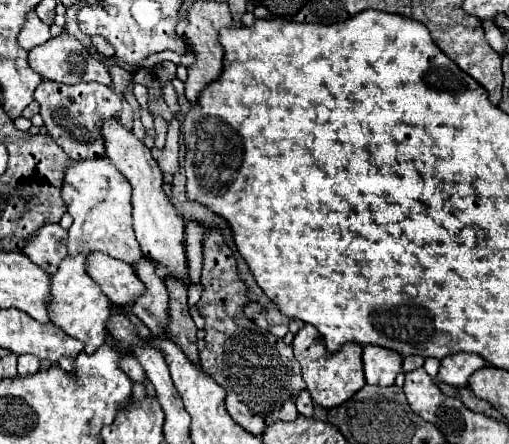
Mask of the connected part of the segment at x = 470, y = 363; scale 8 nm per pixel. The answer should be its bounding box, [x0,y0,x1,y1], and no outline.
[437,352,487,388]

